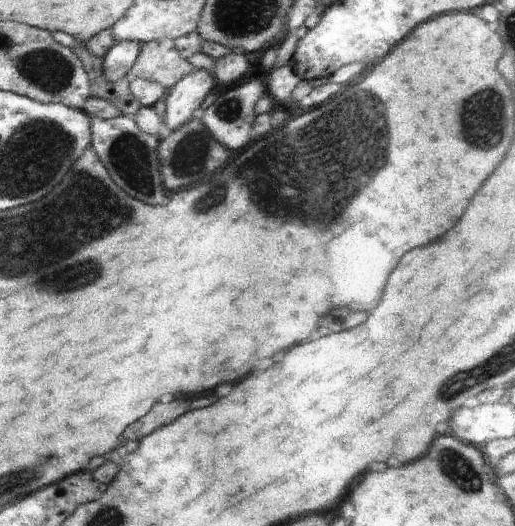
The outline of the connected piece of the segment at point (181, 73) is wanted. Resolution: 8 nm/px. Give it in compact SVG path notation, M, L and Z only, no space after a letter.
M160 38L140 44L140 56L130 68L128 80L144 78L172 88L180 78L196 72L196 68L184 60L176 48L170 50L170 40L172 38Z

